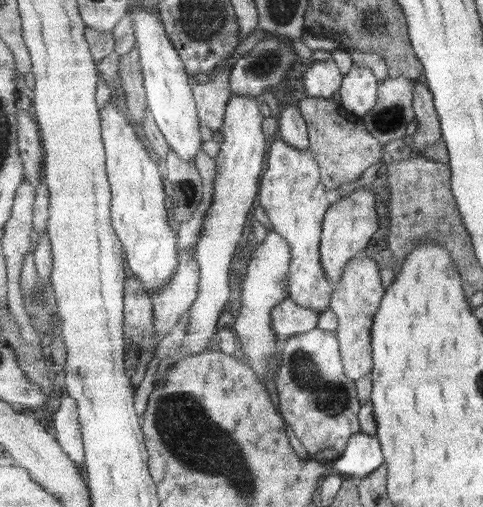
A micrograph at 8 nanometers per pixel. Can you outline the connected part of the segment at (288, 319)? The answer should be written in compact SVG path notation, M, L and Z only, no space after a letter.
M290 297L277 304L272 311L272 326L278 339L278 350L283 351L289 337L319 328L321 312L299 305Z

